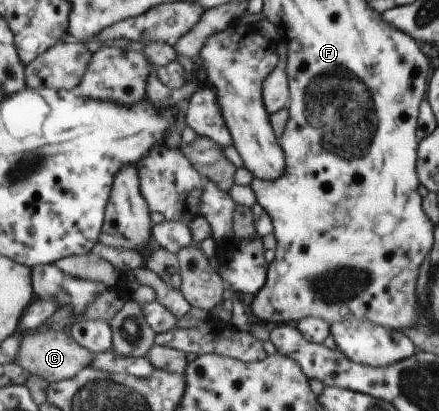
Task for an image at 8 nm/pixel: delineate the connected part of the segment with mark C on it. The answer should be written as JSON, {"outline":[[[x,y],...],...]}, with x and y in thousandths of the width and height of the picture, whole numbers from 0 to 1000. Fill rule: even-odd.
{"outline":[[[100,796],[80,810],[62,813],[50,825],[50,844],[39,873],[62,903],[118,932],[175,917],[189,898],[207,891],[216,878],[216,864],[219,859],[198,849],[198,842],[185,839],[175,825],[162,825],[153,810]]]}

